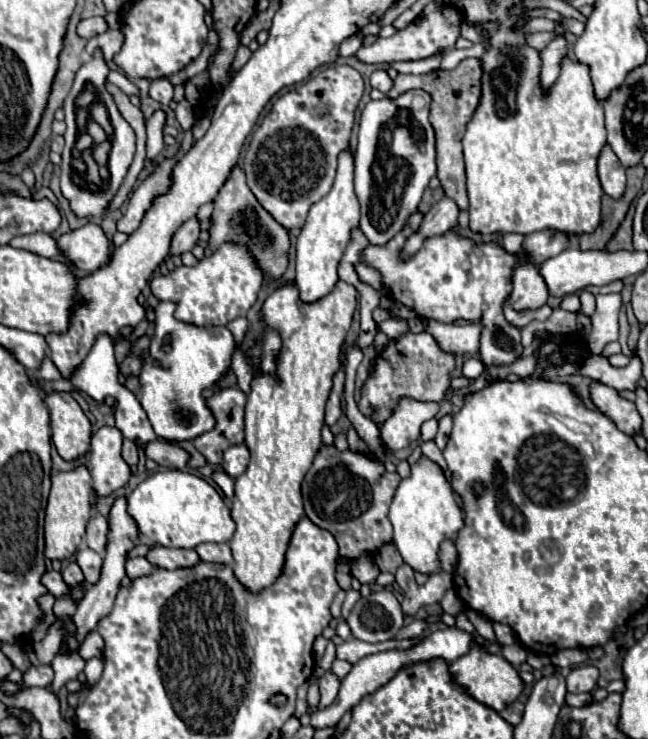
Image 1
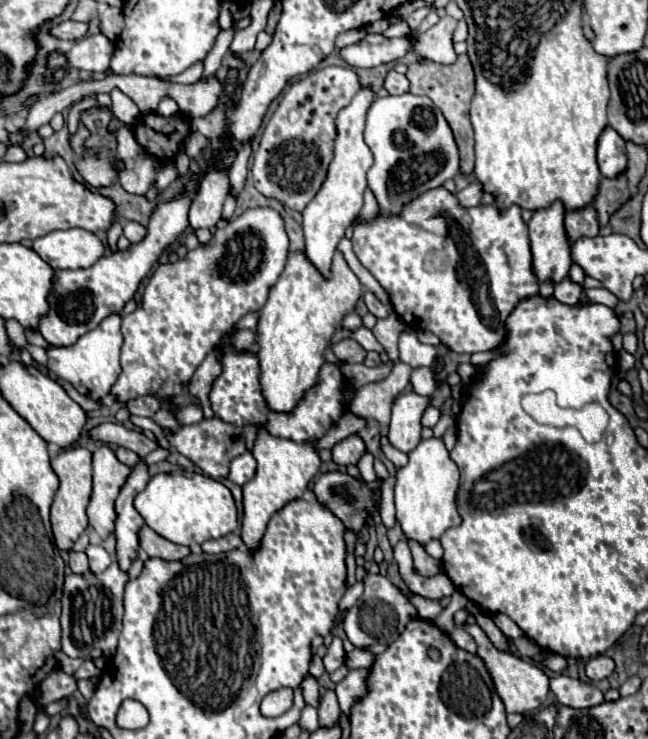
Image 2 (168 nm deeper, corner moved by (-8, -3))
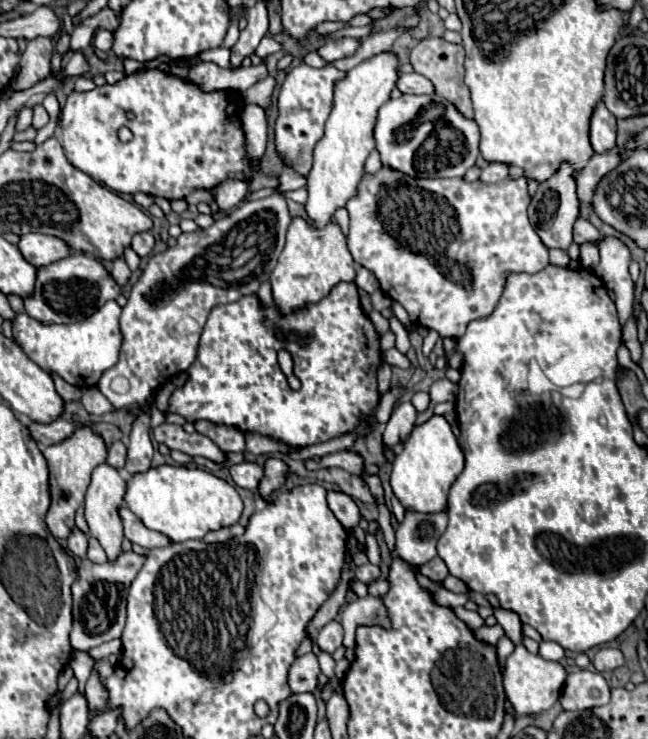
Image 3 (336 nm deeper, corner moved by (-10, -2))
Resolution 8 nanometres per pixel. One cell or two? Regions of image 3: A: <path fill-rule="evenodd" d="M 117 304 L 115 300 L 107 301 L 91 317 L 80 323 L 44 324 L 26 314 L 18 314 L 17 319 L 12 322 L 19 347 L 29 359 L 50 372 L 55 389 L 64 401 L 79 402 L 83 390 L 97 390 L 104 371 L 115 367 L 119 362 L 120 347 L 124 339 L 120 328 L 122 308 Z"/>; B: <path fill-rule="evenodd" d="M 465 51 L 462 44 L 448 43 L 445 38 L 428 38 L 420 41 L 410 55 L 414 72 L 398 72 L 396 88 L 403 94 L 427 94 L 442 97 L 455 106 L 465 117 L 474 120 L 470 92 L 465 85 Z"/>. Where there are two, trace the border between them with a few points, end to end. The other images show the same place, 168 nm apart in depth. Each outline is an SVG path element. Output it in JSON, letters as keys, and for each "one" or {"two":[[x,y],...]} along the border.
{"A":{"two":[[50,372],[56,372],[62,378],[82,390]]},"B":{"two":[[414,72],[422,74],[432,84],[434,93]]}}

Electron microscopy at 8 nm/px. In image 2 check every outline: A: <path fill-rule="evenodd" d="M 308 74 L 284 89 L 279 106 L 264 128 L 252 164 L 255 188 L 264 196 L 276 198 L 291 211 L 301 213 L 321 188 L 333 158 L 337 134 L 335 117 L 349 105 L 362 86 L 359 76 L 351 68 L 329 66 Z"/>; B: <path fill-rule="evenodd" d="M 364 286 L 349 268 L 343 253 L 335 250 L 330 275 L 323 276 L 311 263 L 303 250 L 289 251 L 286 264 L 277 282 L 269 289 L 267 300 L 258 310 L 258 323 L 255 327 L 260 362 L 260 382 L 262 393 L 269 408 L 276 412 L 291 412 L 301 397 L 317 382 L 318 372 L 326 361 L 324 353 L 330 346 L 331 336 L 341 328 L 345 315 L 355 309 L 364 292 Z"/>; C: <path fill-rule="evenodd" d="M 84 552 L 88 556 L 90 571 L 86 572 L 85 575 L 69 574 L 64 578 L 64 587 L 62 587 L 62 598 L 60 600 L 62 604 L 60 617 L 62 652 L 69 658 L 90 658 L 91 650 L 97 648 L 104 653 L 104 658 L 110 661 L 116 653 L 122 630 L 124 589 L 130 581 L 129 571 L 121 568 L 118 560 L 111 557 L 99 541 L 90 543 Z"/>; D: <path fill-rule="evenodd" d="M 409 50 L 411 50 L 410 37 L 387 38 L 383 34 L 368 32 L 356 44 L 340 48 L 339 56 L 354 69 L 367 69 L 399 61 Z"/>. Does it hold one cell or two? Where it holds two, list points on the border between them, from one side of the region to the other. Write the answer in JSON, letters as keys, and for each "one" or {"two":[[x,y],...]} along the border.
{"A":"one","B":"one","C":{"two":[[113,558],[106,568],[97,574],[89,571]]},"D":"one"}

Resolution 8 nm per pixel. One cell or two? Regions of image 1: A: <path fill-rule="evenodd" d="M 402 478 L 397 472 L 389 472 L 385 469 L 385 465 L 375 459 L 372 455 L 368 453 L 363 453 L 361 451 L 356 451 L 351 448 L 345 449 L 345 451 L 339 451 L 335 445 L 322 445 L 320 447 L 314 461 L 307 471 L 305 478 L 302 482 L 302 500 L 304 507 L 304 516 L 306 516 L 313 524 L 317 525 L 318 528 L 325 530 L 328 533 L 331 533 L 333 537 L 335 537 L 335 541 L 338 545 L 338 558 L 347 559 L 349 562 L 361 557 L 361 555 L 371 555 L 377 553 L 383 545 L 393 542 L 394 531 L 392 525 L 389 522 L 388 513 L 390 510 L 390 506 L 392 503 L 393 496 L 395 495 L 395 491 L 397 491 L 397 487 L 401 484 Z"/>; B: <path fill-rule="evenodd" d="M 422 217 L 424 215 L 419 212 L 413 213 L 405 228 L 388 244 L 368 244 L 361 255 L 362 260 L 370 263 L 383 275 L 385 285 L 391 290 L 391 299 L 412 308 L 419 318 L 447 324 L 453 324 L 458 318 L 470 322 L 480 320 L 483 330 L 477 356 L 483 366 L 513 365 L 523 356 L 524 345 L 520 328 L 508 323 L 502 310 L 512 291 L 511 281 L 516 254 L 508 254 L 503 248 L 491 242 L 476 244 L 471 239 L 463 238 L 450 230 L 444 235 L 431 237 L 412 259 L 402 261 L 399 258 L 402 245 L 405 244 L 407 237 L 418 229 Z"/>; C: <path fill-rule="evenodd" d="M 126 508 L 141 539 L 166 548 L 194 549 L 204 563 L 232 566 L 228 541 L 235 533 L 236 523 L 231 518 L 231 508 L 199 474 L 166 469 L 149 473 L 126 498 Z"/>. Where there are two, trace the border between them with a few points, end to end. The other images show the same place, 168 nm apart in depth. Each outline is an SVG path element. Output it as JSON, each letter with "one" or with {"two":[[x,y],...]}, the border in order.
{"A":"one","B":"one","C":{"two":[[227,543],[201,542],[194,550]]}}

